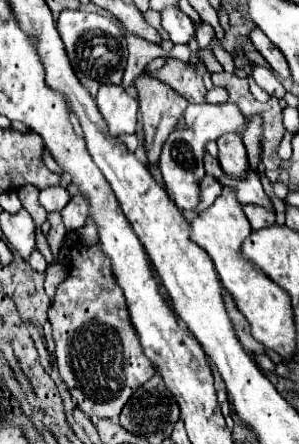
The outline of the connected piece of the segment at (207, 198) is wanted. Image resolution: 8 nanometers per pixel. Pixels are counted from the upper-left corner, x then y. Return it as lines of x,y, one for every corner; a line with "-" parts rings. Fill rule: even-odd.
205,175
205,179
201,181
199,187
201,187
201,193
199,193
199,205
197,205
195,213
201,213
201,211
209,209
209,207
213,205
213,201
215,201
215,199
219,197
219,193
221,193
219,181
213,179
213,177
209,177
209,175

